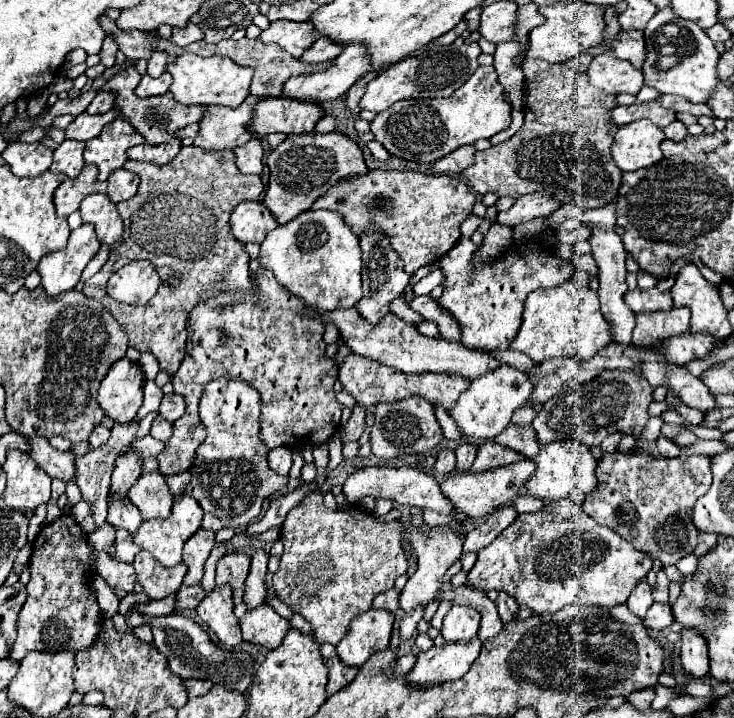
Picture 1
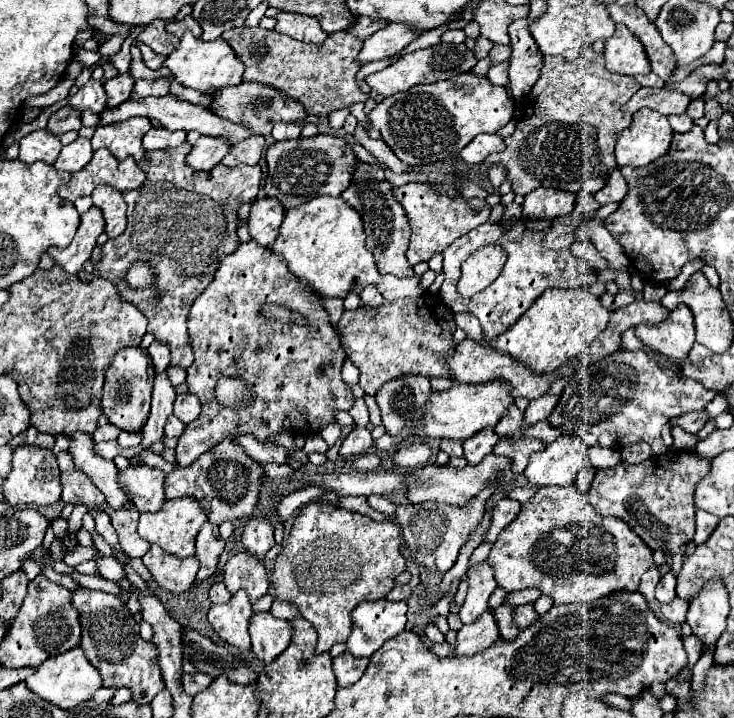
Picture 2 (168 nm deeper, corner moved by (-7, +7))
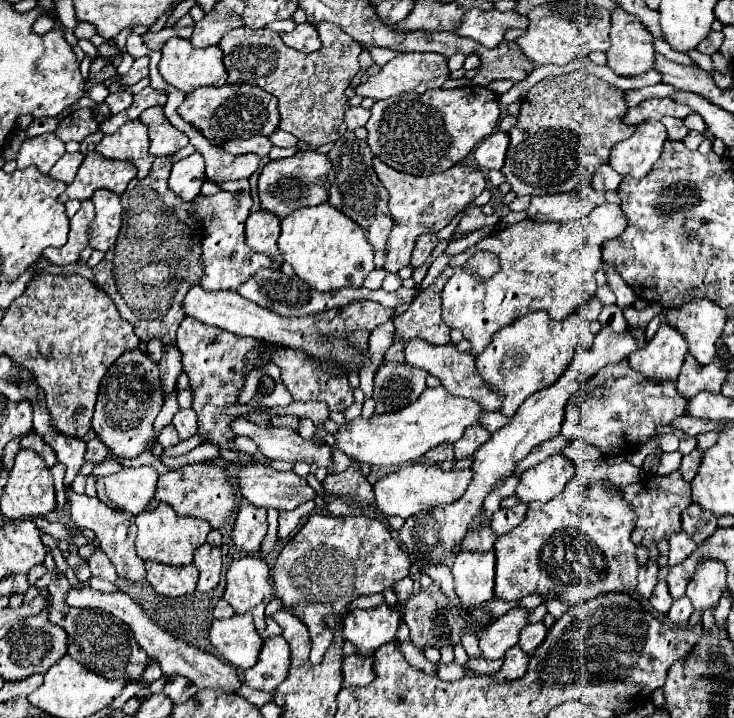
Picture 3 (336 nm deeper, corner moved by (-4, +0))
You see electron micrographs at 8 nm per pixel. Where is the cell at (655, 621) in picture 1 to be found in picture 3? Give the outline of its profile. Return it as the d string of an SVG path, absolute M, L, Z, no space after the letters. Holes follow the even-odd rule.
M683 596L683 598L679 598L679 600L673 602L673 606L671 606L669 614L667 614L667 620L673 622L673 624L677 624L677 626L687 626L691 612L693 612L693 606L689 604L689 598Z

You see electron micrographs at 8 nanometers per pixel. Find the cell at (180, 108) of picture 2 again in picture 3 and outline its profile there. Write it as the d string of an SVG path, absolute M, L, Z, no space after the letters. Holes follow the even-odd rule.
M255 136L249 140L229 140L221 146L229 154L257 154L257 156L267 156L273 148L271 140L265 136Z

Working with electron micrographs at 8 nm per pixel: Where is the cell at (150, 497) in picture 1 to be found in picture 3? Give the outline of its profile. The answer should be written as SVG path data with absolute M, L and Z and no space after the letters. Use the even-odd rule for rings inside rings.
M141 466L141 468L123 468L117 474L111 476L97 476L97 498L101 500L101 482L105 496L111 506L131 512L131 514L141 514L145 512L147 504L153 498L155 486L157 486L159 474L151 466Z

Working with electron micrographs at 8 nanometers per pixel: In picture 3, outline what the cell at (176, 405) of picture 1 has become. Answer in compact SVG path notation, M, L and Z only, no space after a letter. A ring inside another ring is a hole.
M181 408L181 410L175 414L175 418L173 418L173 426L177 428L179 438L181 438L181 440L187 440L187 438L191 438L193 434L197 434L197 428L199 428L199 424L197 424L197 414L195 414L191 408L189 408L189 410Z

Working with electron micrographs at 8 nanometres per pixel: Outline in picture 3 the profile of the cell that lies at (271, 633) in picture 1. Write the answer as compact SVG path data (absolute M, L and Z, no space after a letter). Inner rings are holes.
M283 636L267 640L259 654L259 662L245 670L245 684L255 690L275 690L287 676L289 660L289 644Z

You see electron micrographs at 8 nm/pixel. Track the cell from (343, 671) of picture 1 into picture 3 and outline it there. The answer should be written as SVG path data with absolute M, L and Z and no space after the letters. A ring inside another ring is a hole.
M347 656L343 660L343 684L345 686L367 686L373 678L373 658L371 656Z

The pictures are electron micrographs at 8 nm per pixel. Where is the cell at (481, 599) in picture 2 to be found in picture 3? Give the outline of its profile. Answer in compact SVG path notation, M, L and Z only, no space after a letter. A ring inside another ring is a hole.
M459 552L453 562L455 592L465 608L475 608L495 596L495 552Z

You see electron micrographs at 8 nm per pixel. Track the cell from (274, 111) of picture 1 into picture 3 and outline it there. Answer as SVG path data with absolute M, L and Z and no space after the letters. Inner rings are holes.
M225 84L221 88L213 88L213 86L197 88L191 94L187 94L185 102L179 106L177 112L183 120L193 124L215 148L235 138L245 140L255 134L271 136L279 124L279 110L277 110L275 96L251 84L239 84L239 86Z

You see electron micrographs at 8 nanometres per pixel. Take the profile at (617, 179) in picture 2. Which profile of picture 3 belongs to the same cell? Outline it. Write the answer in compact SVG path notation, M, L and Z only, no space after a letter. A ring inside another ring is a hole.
M601 164L601 166L597 166L597 172L593 172L591 186L599 192L615 192L621 180L623 180L623 176L617 174L609 164Z

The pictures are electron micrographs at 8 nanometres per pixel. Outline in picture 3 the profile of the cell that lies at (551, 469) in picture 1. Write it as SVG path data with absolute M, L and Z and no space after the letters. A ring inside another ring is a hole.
M551 456L545 462L525 470L521 474L519 486L515 494L521 502L547 502L549 498L557 496L565 484L571 480L575 468L565 456Z

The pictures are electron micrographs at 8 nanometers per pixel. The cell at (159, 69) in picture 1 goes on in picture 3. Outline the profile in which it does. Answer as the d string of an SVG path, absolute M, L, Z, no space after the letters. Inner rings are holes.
M141 56L141 58L137 58L137 60L133 62L131 70L129 70L125 76L121 76L117 78L117 80L108 79L103 84L109 87L114 82L121 82L121 84L125 86L131 86L131 84L139 82L139 80L145 78L145 76L149 76L149 58L147 58L147 56Z

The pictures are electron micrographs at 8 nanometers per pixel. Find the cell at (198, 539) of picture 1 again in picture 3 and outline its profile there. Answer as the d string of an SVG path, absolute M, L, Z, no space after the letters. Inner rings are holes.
M203 544L201 548L197 548L193 564L201 572L199 582L197 582L197 590L199 592L213 590L219 584L219 576L221 576L221 548L211 546L211 544Z

